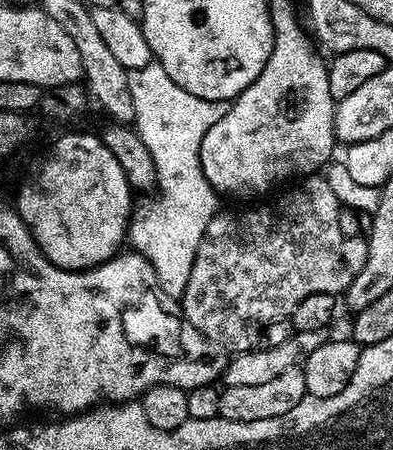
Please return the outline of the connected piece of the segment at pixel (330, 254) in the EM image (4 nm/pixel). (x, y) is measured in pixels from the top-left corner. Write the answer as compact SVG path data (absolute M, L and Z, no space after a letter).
M308 175L292 187L289 193L277 199L276 205L240 209L237 213L218 211L210 219L210 227L206 227L206 235L194 255L190 283L186 283L186 291L179 298L180 307L185 319L204 338L225 351L237 354L257 348L267 325L291 318L294 307L298 307L306 295L340 295L352 282L353 274L342 261L345 237L338 231L338 211L342 204L331 191L330 183L324 175Z

